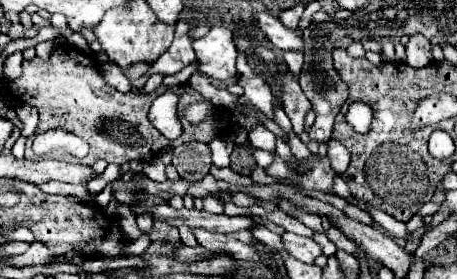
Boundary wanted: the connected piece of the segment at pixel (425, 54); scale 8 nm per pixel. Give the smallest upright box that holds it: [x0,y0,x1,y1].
[407,35,433,67]

